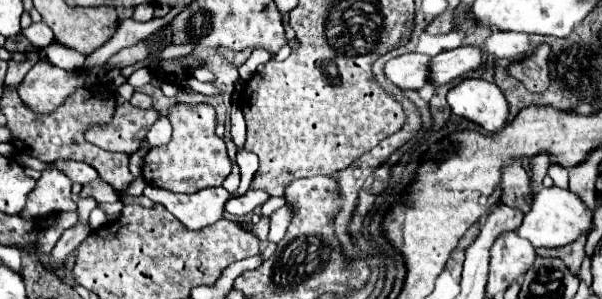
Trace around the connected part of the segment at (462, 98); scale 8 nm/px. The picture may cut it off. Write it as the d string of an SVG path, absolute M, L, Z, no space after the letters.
M483 78L461 80L449 90L447 102L453 114L481 124L487 132L499 132L509 114L503 92Z

